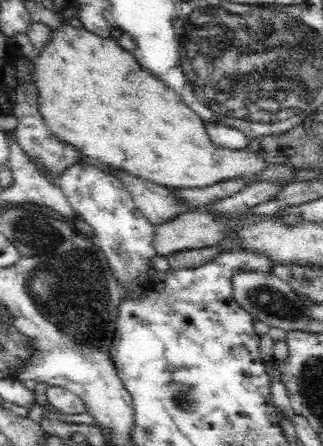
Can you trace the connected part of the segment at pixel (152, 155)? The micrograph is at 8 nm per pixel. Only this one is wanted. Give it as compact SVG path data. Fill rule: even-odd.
M64 21L60 30L54 31L50 43L42 49L35 57L36 64L36 79L37 89L40 95L40 114L44 118L44 122L48 124L53 132L56 132L56 136L60 136L60 139L68 144L76 146L76 148L82 151L87 160L94 161L100 160L106 165L114 166L116 168L122 168L132 175L136 175L149 182L154 182L156 185L170 188L200 188L212 187L212 184L226 183L231 181L244 181L252 182L258 175L261 175L263 171L268 169L268 160L266 159L263 151L251 150L246 147L244 149L228 149L216 145L208 136L205 123L202 118L190 107L186 107L182 103L182 99L170 89L166 87L164 83L160 83L158 79L154 79L148 71L144 71L140 67L139 63L134 61L135 57L129 51L126 51L123 47L116 45L113 39L104 39L91 32L85 31L83 28L76 29L69 23Z

